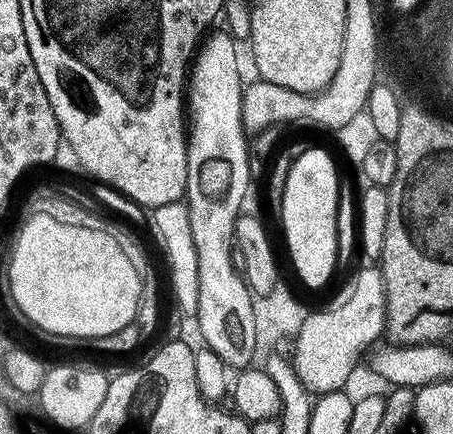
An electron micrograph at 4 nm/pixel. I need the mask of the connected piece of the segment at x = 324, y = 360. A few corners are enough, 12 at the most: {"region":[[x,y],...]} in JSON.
{"region":[[380,268],[304,314],[291,354],[309,393],[335,392],[384,333]]}

